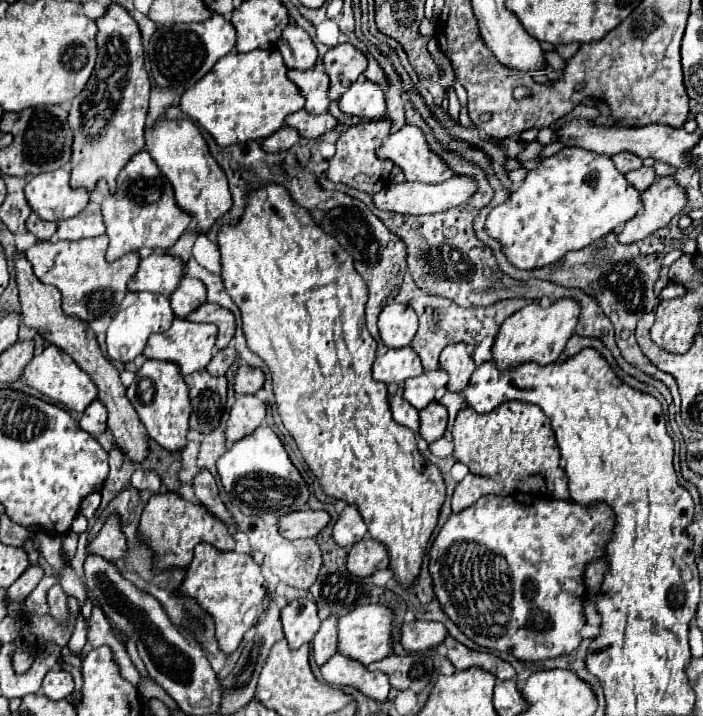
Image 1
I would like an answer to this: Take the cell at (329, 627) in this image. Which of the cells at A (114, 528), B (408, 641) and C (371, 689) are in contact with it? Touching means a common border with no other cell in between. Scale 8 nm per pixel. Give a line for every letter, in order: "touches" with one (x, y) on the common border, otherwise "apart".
A: apart
B: apart
C: touches (328, 659)

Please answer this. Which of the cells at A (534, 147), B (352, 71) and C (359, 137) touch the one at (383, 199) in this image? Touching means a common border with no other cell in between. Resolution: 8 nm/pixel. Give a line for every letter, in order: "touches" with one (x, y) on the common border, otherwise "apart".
A: apart
B: apart
C: touches (381, 189)

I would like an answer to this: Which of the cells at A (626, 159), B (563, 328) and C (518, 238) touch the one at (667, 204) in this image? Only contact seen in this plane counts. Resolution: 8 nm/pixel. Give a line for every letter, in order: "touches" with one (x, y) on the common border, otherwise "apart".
A: apart
B: apart
C: touches (635, 214)

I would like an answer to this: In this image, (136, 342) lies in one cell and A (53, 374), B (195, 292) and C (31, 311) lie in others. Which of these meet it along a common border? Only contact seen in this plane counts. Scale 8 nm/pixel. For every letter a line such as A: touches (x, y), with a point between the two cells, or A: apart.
A: apart
B: touches (171, 306)
C: touches (107, 356)

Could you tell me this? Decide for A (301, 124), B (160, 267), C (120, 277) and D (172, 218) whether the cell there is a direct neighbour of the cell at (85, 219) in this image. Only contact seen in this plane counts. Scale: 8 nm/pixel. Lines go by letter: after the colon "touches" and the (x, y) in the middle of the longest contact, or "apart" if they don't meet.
A: apart
B: apart
C: touches (82, 238)
D: touches (102, 216)

